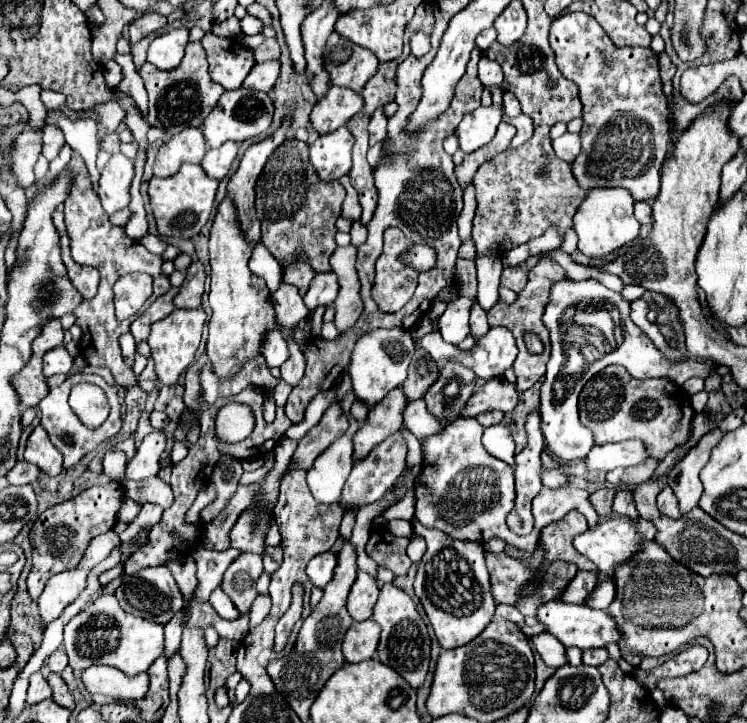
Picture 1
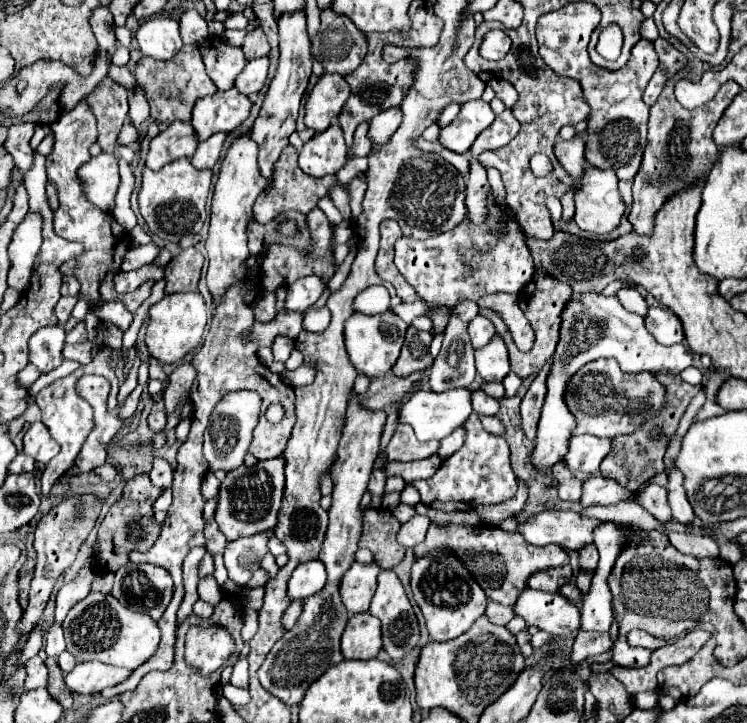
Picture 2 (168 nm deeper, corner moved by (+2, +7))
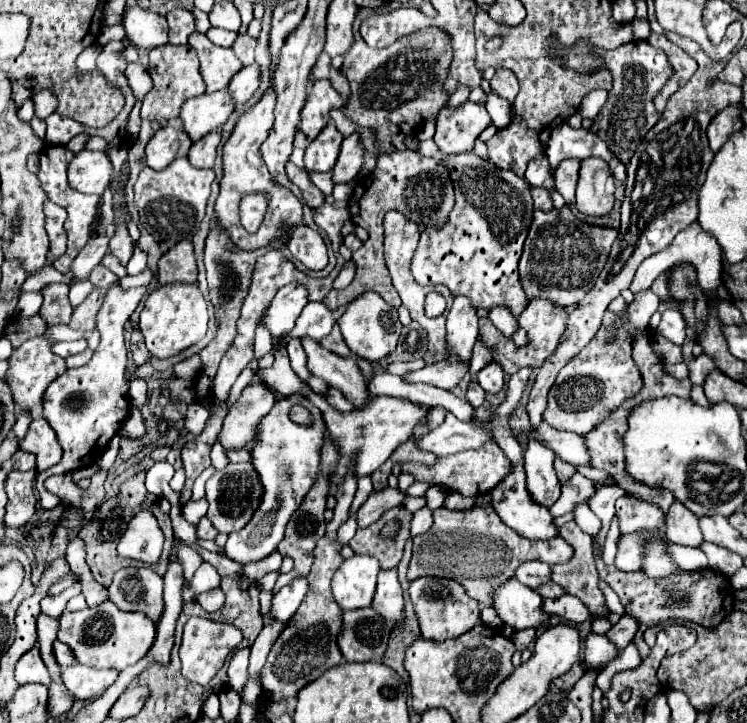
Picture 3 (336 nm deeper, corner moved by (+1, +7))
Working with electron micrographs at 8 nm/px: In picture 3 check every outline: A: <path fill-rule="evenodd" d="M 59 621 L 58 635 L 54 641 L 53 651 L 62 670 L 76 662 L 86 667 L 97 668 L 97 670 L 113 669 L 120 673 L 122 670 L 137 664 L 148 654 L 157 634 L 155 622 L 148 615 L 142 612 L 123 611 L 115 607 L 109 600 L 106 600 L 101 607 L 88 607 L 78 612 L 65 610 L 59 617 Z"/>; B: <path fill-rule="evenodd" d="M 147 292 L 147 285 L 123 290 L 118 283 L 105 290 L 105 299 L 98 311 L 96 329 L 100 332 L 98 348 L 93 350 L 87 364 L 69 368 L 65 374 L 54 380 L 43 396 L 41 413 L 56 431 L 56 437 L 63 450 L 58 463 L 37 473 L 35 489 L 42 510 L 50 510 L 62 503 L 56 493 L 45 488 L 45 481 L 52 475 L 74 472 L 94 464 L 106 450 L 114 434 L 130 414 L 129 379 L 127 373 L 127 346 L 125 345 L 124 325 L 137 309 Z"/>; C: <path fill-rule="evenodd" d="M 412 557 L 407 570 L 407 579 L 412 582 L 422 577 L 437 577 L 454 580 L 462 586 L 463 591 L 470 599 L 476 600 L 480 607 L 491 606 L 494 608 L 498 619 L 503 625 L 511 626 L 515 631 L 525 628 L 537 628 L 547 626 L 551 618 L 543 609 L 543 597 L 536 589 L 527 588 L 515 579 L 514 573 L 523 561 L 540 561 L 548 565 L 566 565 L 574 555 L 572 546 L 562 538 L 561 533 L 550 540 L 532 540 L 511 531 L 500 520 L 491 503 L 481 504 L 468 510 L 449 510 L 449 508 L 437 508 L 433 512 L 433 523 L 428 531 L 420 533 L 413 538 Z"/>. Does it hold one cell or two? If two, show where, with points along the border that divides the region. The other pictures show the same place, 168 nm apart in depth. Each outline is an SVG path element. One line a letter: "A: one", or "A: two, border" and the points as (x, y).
A: two, border (57, 639), (69, 648), (75, 661)
B: one
C: two, border (513, 577), (501, 583), (490, 594), (491, 605)

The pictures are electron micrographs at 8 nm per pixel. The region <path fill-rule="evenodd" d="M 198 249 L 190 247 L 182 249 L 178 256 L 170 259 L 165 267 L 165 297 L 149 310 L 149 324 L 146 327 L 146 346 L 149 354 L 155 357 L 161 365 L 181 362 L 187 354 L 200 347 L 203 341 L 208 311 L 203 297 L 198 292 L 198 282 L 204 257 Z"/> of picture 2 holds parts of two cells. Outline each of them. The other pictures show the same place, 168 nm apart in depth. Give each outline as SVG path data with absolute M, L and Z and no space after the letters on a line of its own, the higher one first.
M190 247L182 249L178 256L170 259L165 267L165 295L198 292L198 282L201 274L201 267L204 264L204 257L198 249Z
M199 292L168 294L150 308L146 346L148 353L159 360L161 365L179 363L189 352L192 353L200 347L208 322L208 311L203 300Z

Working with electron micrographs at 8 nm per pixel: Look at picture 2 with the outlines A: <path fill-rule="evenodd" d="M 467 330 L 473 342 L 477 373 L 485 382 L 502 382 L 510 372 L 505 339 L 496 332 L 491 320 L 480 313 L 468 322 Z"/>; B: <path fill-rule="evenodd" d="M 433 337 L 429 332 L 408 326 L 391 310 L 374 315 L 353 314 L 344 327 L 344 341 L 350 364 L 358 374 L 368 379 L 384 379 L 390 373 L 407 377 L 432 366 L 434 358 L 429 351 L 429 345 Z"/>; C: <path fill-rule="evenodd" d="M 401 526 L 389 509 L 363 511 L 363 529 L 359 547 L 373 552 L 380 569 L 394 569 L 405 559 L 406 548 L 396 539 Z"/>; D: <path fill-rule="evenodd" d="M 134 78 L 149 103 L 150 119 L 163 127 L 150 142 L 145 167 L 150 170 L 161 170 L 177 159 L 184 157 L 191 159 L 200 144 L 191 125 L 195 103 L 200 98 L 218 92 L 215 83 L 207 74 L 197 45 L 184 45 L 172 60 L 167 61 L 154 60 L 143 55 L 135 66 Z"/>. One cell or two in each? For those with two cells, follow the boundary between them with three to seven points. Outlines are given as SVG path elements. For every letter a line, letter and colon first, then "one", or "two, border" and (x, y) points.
A: two, border (495, 332), (487, 343), (474, 349)
B: two, border (408, 326), (405, 330), (400, 353), (392, 366), (392, 372)
C: one
D: two, border (190, 123), (176, 120), (163, 127)

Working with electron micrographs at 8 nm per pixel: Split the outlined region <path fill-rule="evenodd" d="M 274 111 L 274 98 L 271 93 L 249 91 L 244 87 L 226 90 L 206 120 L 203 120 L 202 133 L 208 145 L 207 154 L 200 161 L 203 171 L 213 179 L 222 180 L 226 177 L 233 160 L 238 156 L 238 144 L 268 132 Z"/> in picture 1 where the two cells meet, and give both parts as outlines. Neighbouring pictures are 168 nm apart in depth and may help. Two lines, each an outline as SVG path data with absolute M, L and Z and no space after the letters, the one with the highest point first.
M239 89L226 90L211 113L203 120L202 133L208 148L215 149L228 141L240 143L268 132L275 111L271 93Z
M228 141L215 149L208 148L207 154L201 159L200 167L205 173L217 180L226 177L233 160L238 156L238 143Z

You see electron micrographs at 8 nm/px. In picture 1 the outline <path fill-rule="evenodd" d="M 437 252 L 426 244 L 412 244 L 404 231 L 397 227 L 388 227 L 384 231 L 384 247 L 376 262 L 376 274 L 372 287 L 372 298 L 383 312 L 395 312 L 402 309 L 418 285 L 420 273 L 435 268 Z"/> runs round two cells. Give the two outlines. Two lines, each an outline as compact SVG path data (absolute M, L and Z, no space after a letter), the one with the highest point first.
M388 227L384 231L384 247L377 258L372 287L372 298L383 312L402 309L418 285L420 273L398 259L411 244L400 228Z
M411 244L398 257L403 264L415 268L416 272L423 273L435 268L437 252L426 244Z

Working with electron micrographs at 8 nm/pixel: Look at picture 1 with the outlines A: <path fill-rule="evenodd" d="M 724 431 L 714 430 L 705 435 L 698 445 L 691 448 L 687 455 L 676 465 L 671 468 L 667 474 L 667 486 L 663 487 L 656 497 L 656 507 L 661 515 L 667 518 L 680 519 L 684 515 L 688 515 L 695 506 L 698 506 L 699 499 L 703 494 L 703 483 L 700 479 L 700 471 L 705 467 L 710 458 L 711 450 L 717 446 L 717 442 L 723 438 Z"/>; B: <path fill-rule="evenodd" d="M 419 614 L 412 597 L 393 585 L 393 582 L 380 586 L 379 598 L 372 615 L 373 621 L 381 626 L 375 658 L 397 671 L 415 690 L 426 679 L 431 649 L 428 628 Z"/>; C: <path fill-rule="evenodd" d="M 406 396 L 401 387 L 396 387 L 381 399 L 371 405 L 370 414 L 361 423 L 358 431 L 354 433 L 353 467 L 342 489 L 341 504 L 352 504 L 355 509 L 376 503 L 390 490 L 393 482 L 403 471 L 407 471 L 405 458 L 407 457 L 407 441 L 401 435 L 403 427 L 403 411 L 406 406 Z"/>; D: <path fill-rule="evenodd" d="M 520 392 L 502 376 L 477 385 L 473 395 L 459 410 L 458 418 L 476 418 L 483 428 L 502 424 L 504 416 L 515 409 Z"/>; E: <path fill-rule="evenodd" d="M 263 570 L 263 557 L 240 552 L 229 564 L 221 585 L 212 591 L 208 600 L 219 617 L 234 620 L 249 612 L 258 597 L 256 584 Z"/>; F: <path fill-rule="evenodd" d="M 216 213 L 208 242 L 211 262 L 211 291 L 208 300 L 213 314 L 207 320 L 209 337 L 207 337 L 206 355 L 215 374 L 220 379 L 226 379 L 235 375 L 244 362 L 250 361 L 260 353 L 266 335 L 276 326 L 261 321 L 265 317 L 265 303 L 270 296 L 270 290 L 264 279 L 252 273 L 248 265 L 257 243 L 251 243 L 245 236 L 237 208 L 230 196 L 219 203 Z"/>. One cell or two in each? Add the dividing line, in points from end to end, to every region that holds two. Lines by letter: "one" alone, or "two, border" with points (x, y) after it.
A: two, border (667, 486), (674, 494), (681, 516)
B: one
C: two, border (399, 430), (388, 435), (367, 455), (354, 462)
D: two, border (504, 415), (500, 410), (492, 409), (480, 412), (475, 417)
E: two, border (220, 585), (220, 588), (231, 599), (241, 614)
F: one

